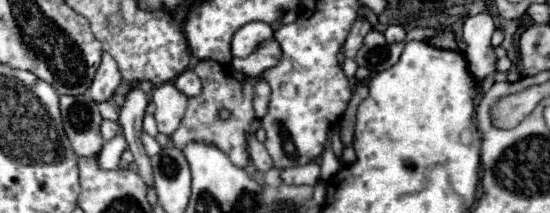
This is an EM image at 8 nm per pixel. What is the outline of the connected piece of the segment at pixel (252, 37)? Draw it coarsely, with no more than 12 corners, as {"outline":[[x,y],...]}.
{"outline":[[249,22],[233,36],[231,52],[249,56],[257,44],[273,38],[265,22]]}

